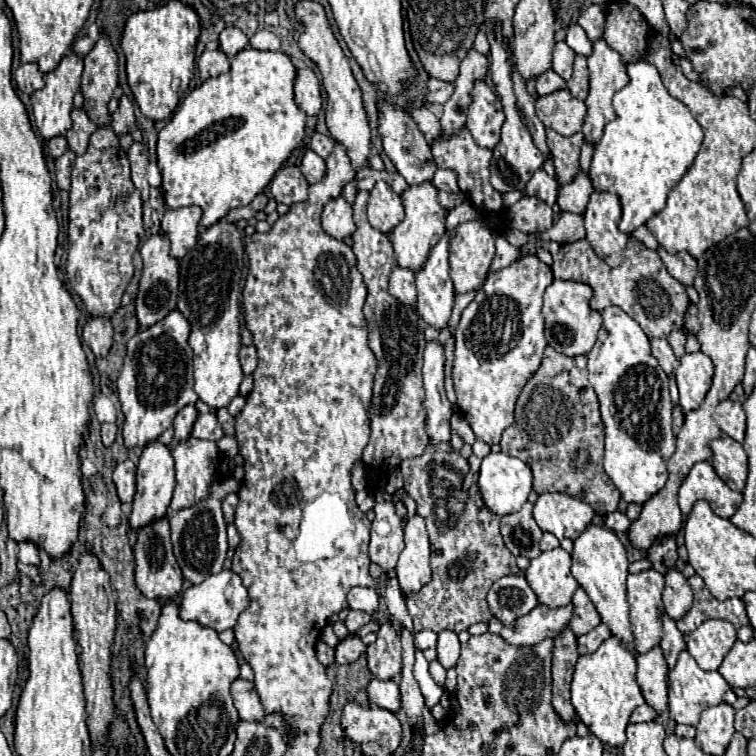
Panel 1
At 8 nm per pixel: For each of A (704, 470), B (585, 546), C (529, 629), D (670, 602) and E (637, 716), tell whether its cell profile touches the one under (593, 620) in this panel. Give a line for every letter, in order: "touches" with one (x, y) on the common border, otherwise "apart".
A: apart
B: touches (592, 602)
C: touches (572, 614)
D: apart
E: apart

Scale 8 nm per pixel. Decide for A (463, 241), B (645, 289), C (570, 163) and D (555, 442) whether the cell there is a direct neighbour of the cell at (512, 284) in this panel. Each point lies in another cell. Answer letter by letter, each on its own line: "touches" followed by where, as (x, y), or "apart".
A: touches (484, 281)
B: touches (552, 272)
C: apart
D: touches (519, 395)

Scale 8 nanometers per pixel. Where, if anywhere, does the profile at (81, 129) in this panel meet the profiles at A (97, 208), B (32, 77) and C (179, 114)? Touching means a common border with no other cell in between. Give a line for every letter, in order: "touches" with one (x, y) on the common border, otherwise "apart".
A: touches (88, 143)
B: apart
C: apart

